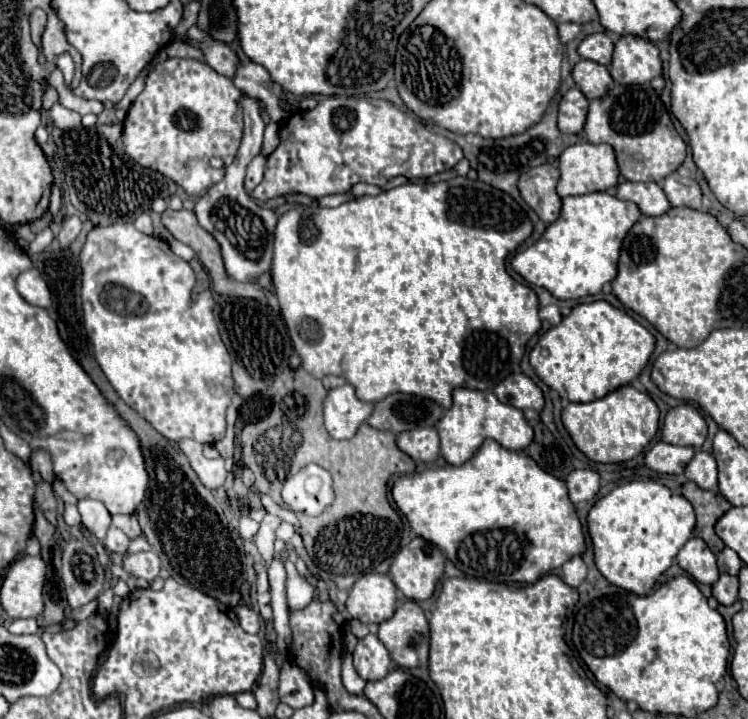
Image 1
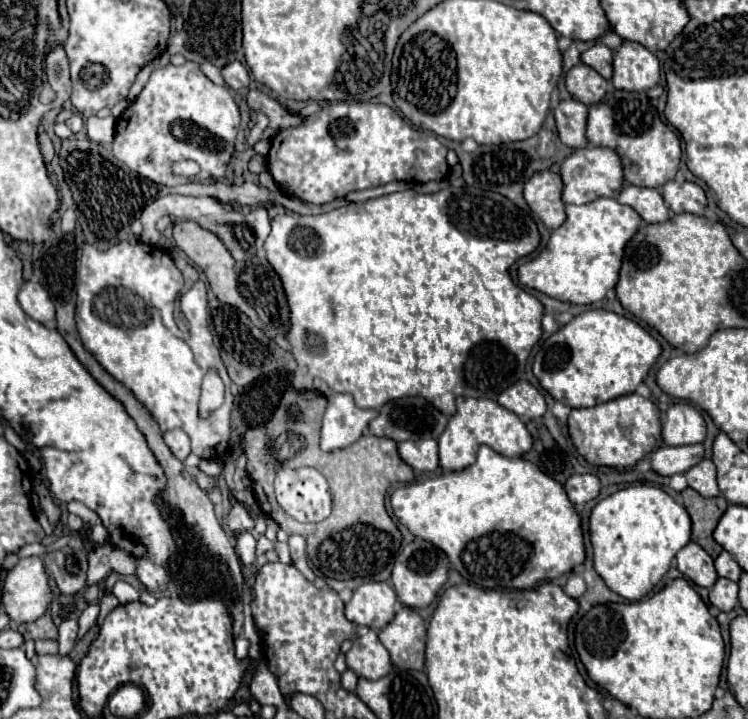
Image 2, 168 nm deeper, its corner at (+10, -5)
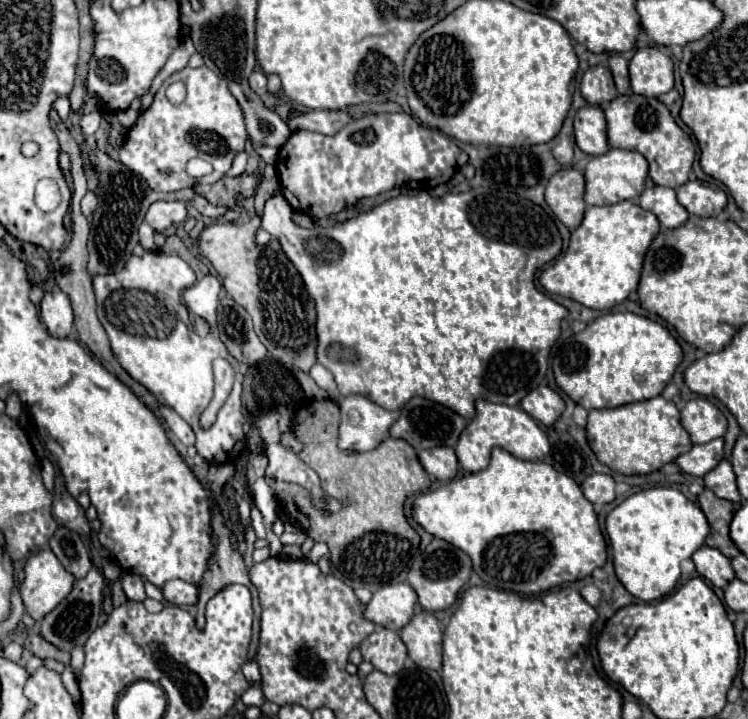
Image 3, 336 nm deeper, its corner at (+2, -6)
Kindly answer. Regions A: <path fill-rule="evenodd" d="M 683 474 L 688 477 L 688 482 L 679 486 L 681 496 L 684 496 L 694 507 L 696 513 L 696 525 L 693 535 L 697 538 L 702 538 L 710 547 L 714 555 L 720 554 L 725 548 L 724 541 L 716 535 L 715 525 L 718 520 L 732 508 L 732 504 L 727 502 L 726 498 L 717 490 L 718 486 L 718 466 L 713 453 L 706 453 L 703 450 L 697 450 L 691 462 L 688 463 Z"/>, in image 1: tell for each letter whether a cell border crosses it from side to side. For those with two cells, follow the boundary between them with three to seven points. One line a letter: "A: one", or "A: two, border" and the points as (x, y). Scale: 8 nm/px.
A: two, border (689, 481), (694, 481), (703, 489), (716, 490)

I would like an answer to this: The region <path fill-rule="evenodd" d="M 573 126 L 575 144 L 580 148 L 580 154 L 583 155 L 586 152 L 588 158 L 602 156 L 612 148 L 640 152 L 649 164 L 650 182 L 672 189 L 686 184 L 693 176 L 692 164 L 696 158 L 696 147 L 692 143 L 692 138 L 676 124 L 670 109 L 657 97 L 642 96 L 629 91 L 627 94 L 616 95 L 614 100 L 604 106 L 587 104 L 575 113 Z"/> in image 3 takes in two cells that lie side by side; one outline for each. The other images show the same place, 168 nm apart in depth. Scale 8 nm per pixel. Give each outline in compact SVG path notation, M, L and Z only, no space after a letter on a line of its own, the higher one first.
M629 91L616 95L604 105L607 122L608 145L640 152L649 164L649 180L652 184L676 189L692 178L692 164L696 158L696 147L692 138L673 118L670 109L657 97L647 97Z
M587 104L583 108L580 108L574 117L574 137L575 144L580 148L580 154L588 154L586 157L591 158L593 156L602 156L605 152L610 151L608 145L607 136L607 122L605 119L604 106L596 106Z

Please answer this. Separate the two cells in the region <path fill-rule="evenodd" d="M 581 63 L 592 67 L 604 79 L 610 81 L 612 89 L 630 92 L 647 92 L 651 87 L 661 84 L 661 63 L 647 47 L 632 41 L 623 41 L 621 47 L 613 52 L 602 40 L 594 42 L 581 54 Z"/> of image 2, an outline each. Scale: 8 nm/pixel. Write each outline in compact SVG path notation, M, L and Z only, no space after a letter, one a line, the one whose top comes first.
M602 40L594 42L586 51L583 51L581 63L592 67L607 81L611 80L613 74L613 51L603 44Z
M623 41L621 47L613 52L613 74L610 80L612 89L630 92L647 92L651 87L661 84L661 63L647 47L632 41Z

